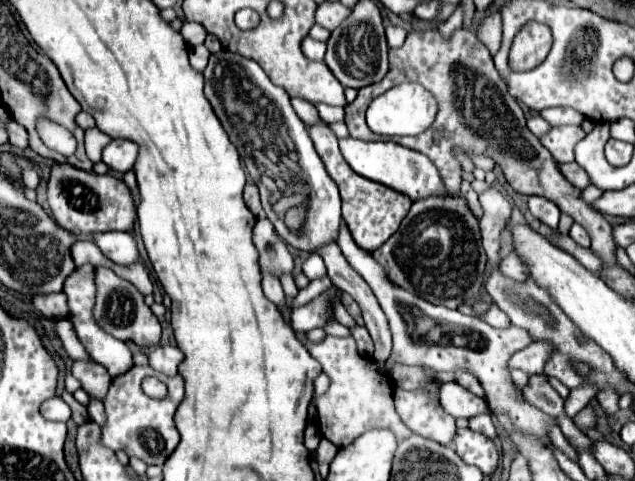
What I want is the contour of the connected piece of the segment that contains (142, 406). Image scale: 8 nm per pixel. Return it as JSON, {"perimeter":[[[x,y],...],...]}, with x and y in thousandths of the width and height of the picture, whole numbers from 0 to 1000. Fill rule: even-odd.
{"perimeter":[[[206,763],[191,784],[175,792],[172,817],[165,825],[169,879],[159,896],[159,921],[178,938],[197,938],[203,950],[216,950],[231,967],[257,967],[263,950],[282,925],[282,896],[276,888],[272,863],[288,830],[288,784],[260,784],[238,763]],[[228,784],[247,784],[263,800],[263,821],[257,830],[241,830],[225,817],[222,792]]]}

